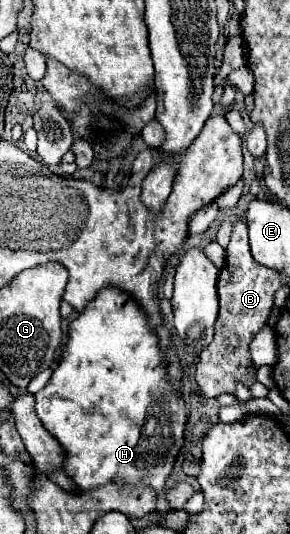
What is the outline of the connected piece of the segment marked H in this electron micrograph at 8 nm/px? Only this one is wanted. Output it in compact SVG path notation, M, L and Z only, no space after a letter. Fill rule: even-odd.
M103 288L97 294L97 298L71 322L71 326L69 326L69 340L67 340L67 344L63 348L61 362L59 362L57 370L53 372L51 380L47 382L47 386L35 394L35 400L37 400L37 416L39 416L39 420L43 422L47 432L63 448L63 454L65 454L63 456L63 470L73 480L73 484L77 486L77 490L81 494L89 492L93 488L99 488L103 484L109 484L109 482L115 482L115 484L121 484L121 486L123 484L149 486L149 488L155 490L157 496L165 490L165 480L171 474L173 464L175 464L175 460L177 460L177 456L179 456L179 452L183 448L183 430L185 430L185 422L187 422L187 408L185 408L183 396L179 396L171 388L167 378L165 378L165 360L161 358L161 352L159 352L159 346L157 346L157 338L155 338L153 330L147 324L145 312L129 296L125 296L121 290L117 290L117 288Z

